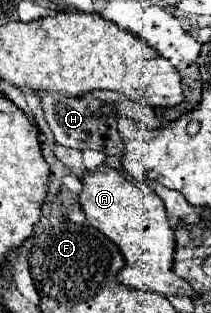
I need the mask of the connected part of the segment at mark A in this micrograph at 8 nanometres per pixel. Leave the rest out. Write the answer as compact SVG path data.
M99 165L95 171L87 171L81 179L83 191L79 193L79 203L87 215L87 221L97 227L103 235L113 239L125 257L125 267L119 273L119 281L147 291L157 291L161 295L183 293L195 297L193 287L171 269L175 253L175 237L169 227L163 201L145 183L127 181L119 171L109 165Z

